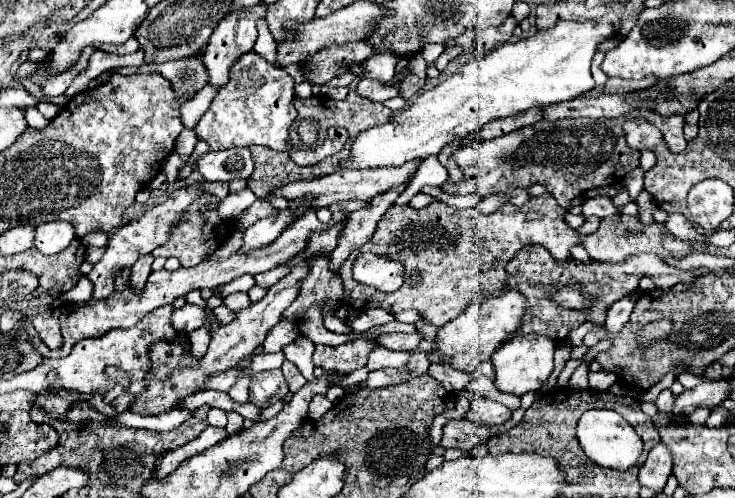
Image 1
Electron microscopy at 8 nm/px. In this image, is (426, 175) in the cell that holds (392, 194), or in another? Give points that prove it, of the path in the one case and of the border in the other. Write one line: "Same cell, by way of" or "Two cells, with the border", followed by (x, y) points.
Two cells, with the border (393, 205), (393, 203), (396, 201), (396, 199), (398, 199), (401, 193), (410, 185), (410, 183), (412, 183), (412, 179), (414, 179), (416, 172)

